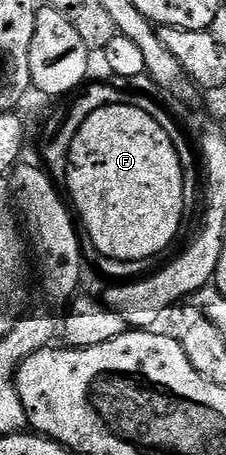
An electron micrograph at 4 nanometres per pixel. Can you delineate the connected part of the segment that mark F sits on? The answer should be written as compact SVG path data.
M106 103L104 107L95 110L83 122L75 134L74 141L71 142L69 156L69 170L67 186L69 192L73 195L72 207L77 207L76 215L81 215L80 223L83 225L83 232L89 235L89 240L102 253L100 254L107 260L143 260L152 261L152 256L157 256L160 252L165 252L169 248L169 243L177 236L177 231L181 228L181 219L185 216L185 168L181 165L181 156L177 153L177 148L173 145L174 137L163 126L143 110L131 104L110 104Z

